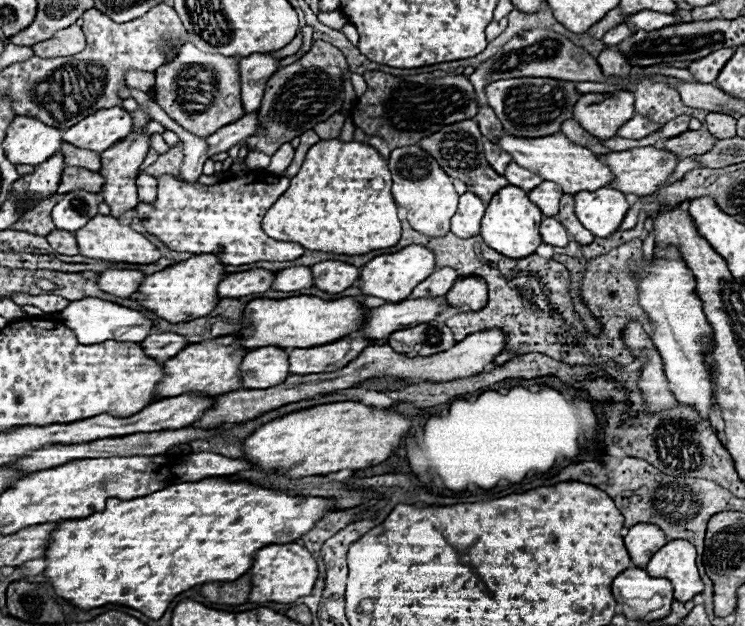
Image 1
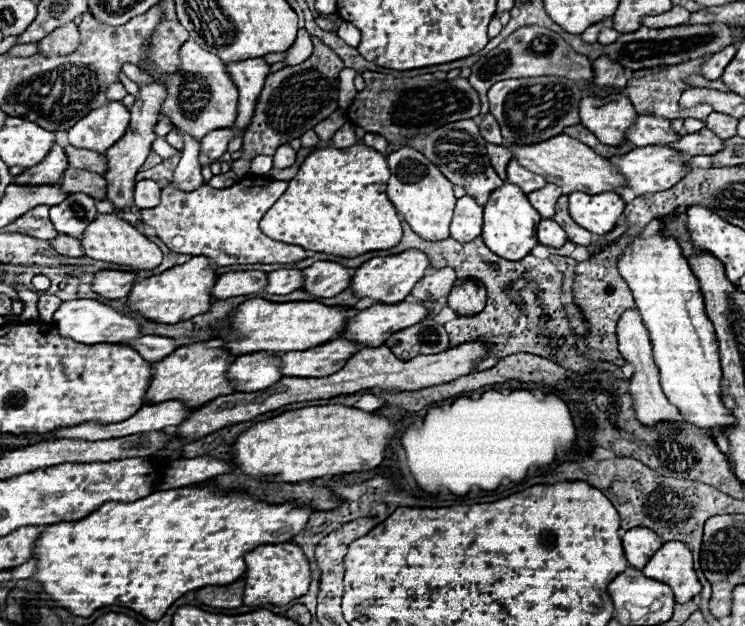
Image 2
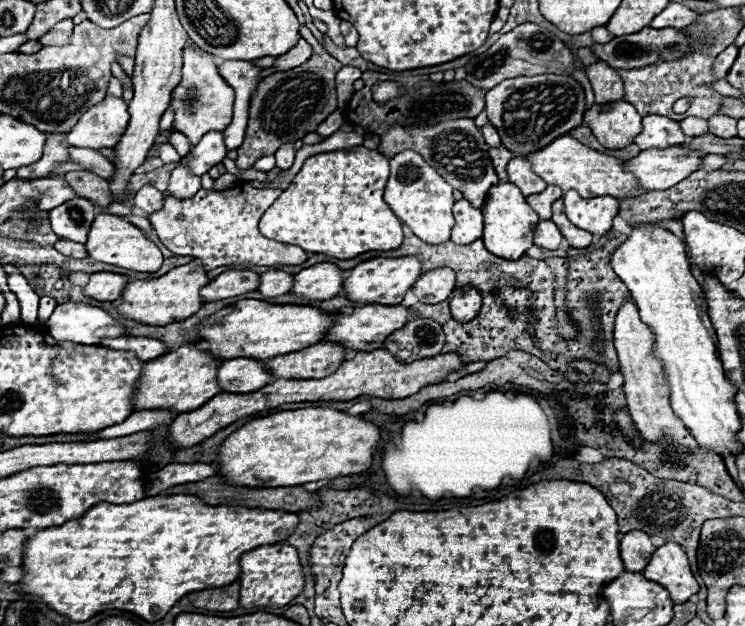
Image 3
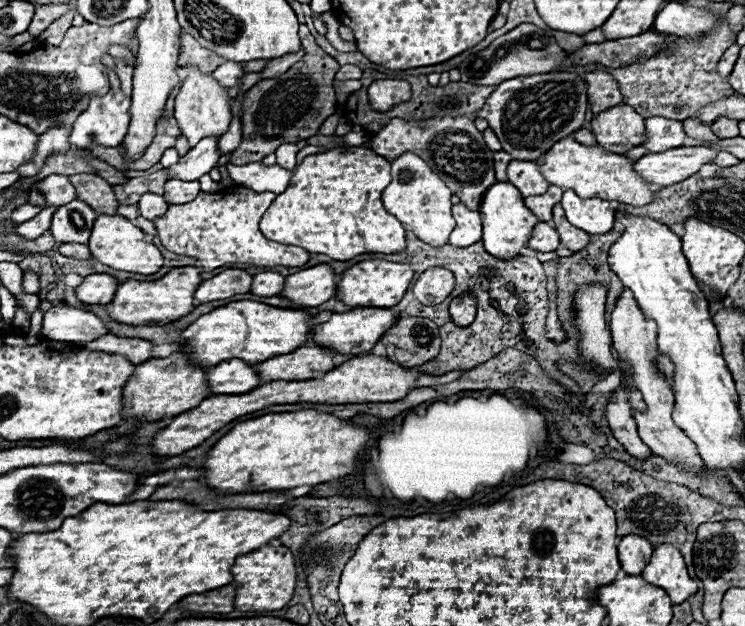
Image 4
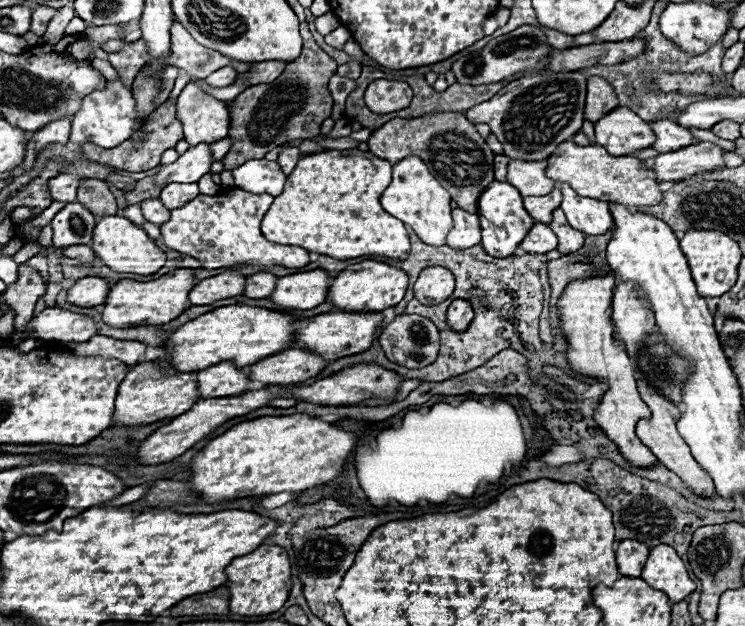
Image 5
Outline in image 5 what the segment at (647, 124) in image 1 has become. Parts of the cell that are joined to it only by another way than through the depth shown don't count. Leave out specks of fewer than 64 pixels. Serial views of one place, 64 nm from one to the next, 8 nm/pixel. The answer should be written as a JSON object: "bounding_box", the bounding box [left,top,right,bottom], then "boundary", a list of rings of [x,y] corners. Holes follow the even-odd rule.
{"bounding_box":[650,120,696,152],"boundary":[[[654,120],[654,122],[650,122],[650,128],[656,134],[656,142],[652,144],[652,148],[658,152],[674,152],[674,150],[696,144],[696,140],[688,132],[688,128],[676,124],[672,120]]]}

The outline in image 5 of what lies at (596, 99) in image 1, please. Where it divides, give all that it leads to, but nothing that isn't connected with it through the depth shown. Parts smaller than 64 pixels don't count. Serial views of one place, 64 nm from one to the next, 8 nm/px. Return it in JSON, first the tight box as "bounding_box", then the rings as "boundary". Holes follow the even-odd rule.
{"bounding_box":[594,106,656,156],"boundary":[[[618,106],[602,116],[594,124],[594,130],[596,144],[604,146],[612,156],[626,156],[636,150],[650,148],[656,140],[648,128],[648,122],[624,106]]]}

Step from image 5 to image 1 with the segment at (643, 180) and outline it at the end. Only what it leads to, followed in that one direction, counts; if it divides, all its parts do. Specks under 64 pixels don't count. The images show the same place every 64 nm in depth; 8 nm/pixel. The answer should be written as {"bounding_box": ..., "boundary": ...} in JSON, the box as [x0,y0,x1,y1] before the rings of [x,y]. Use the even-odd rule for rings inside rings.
{"bounding_box":[498,130,612,194],"boundary":[[[502,130],[498,144],[504,152],[508,152],[512,156],[512,160],[518,166],[528,168],[530,172],[536,172],[544,180],[562,186],[562,190],[566,194],[578,194],[580,190],[596,190],[596,188],[608,186],[608,180],[612,180],[612,172],[598,160],[596,154],[592,154],[584,146],[572,144],[564,134],[522,138],[522,136],[512,136],[506,130]]]}

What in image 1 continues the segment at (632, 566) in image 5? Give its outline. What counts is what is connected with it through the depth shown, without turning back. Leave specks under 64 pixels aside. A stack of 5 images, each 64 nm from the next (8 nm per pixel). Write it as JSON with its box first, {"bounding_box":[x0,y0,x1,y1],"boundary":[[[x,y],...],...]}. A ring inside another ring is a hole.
{"bounding_box":[624,524,668,566],"boundary":[[[634,524],[632,528],[628,528],[628,534],[624,536],[626,548],[630,552],[630,558],[636,566],[646,566],[650,556],[654,556],[654,552],[658,552],[668,540],[664,536],[664,530],[658,528],[656,524]]]}

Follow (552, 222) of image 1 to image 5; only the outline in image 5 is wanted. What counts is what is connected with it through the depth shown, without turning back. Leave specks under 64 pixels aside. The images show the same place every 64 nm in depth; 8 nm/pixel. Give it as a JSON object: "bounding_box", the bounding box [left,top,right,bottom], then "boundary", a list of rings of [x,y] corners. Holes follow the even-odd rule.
{"bounding_box":[520,222,558,254],"boundary":[[[540,222],[532,226],[532,232],[528,232],[524,244],[520,244],[520,248],[530,254],[546,254],[556,246],[558,246],[556,234],[550,230],[548,224],[540,224]]]}

